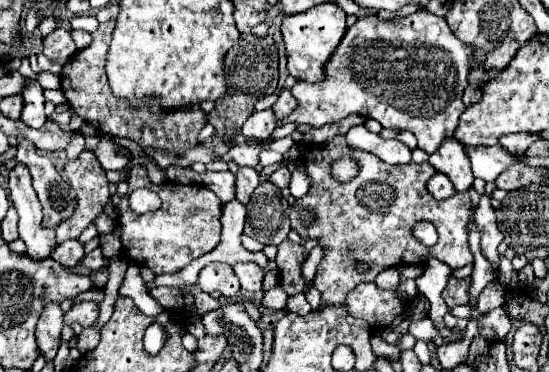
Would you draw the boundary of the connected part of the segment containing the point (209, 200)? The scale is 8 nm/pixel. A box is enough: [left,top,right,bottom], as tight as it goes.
[113,181,221,275]

